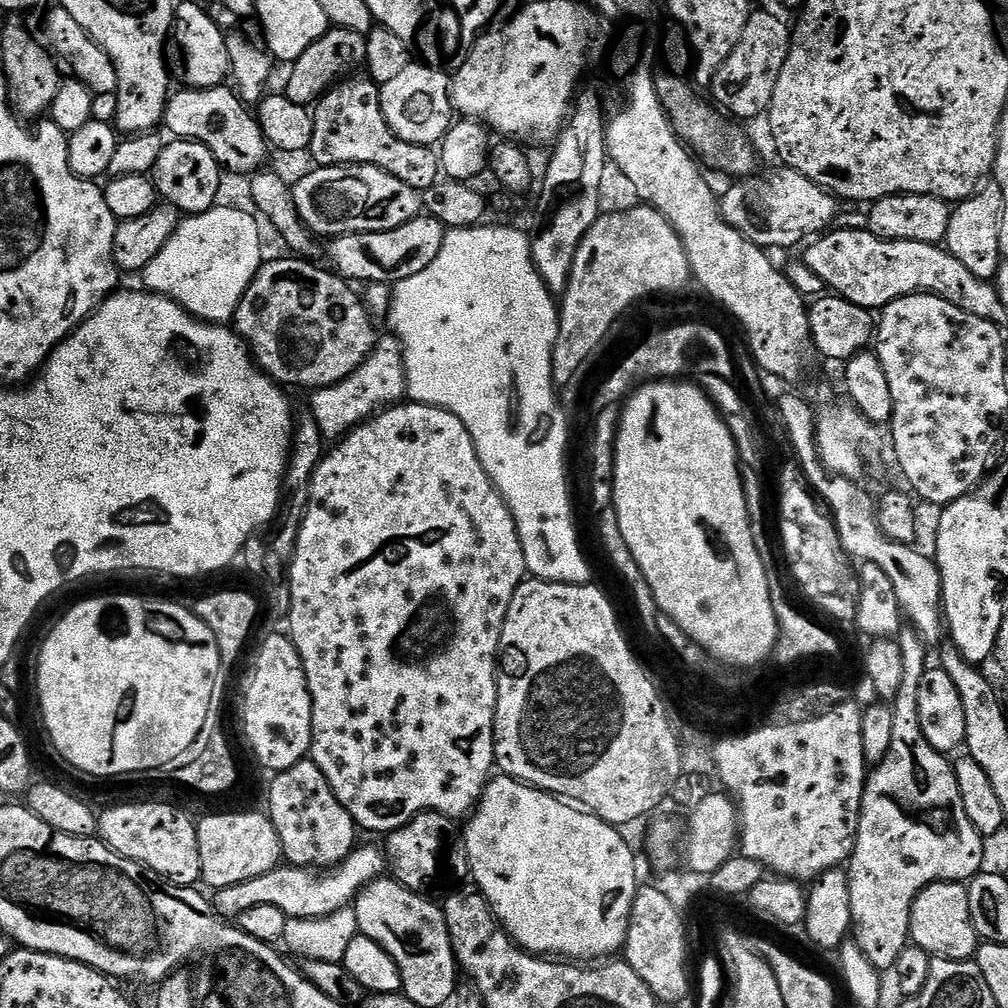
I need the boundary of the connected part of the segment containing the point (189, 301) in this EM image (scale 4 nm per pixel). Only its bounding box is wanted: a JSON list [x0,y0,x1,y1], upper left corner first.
[142,207,262,324]

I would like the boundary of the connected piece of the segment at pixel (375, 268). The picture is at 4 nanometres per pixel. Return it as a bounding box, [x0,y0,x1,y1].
[328,214,445,286]

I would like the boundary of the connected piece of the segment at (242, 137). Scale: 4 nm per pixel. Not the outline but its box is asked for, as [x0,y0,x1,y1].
[162,88,270,176]

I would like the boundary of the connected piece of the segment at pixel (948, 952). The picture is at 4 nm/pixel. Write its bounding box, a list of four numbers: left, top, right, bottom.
[910,880,982,960]

